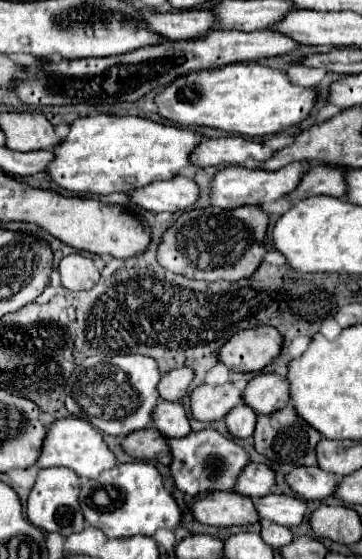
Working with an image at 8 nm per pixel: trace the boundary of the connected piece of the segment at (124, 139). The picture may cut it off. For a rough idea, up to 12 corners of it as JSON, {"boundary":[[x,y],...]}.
{"boundary":[[138,116],[76,118],[46,176],[78,196],[170,180],[200,144]]}

